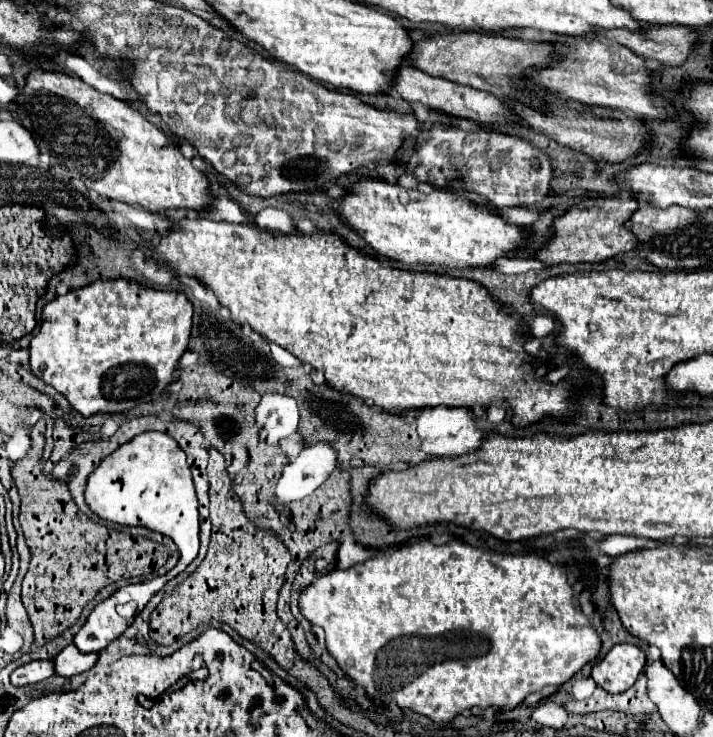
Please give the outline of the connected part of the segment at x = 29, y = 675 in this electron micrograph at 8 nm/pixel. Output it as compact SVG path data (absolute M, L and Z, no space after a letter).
M34 660L28 662L12 672L12 684L14 686L26 686L26 684L36 684L42 682L50 676L54 676L54 662L52 660Z

